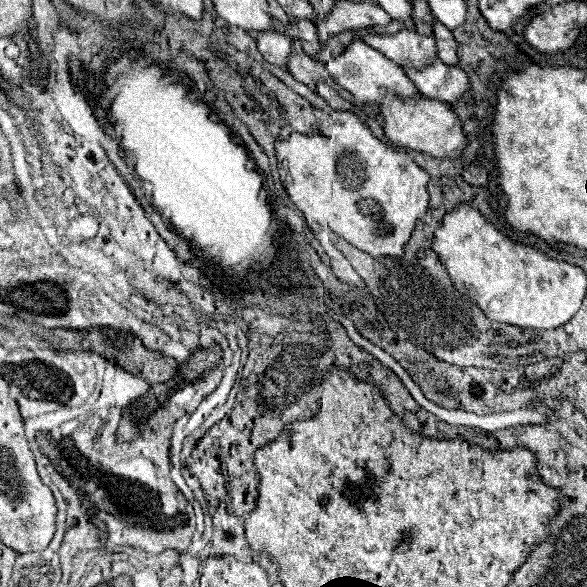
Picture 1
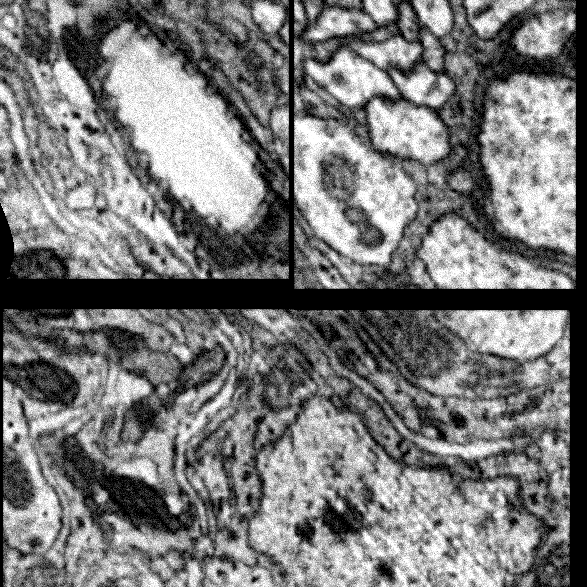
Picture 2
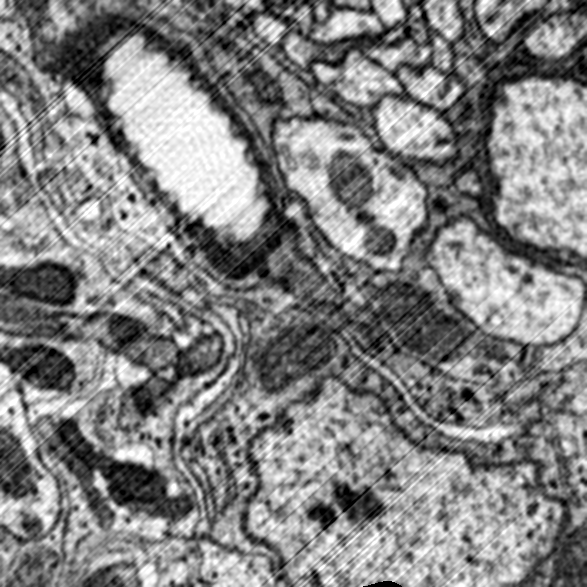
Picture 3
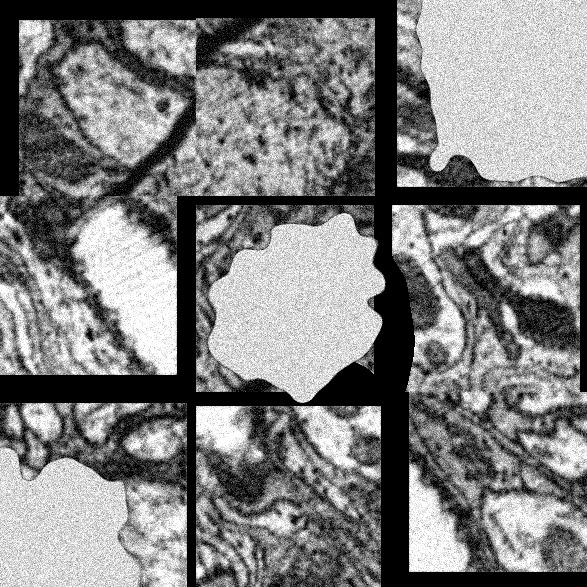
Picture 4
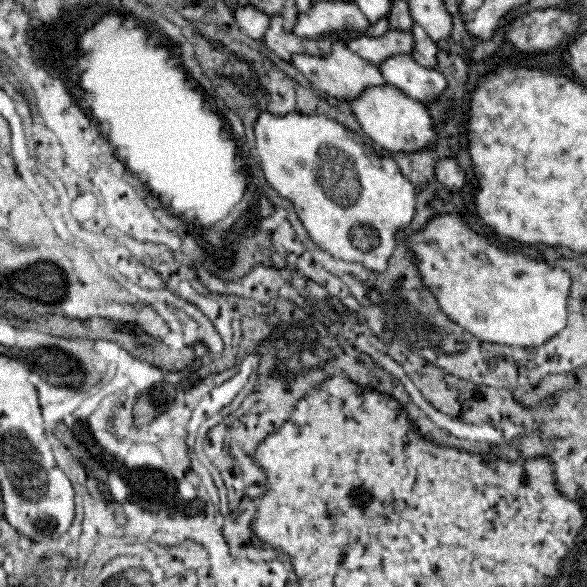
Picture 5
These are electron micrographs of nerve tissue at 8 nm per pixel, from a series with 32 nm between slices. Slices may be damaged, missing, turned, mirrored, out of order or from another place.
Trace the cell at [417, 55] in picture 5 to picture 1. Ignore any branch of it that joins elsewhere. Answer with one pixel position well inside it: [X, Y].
[449, 49]

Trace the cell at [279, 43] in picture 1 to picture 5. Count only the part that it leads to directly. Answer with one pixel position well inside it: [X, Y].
[252, 22]

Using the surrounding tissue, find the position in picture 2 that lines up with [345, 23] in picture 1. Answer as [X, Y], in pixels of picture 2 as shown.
[332, 32]

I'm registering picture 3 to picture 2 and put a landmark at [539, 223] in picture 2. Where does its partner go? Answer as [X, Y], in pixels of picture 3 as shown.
[551, 228]

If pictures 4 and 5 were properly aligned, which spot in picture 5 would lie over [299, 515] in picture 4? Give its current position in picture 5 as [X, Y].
[277, 286]

